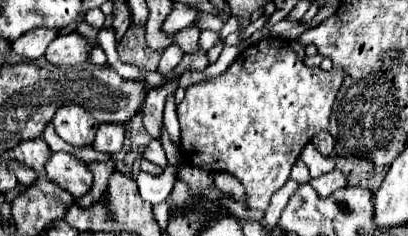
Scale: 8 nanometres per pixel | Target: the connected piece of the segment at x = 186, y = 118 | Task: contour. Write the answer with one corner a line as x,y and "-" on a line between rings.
264,38
260,42
254,42
250,44
240,56
238,60
228,68
228,72
224,72
222,76
218,78
206,78
198,84
192,84
188,90
186,90
186,96
184,100
178,104
178,120
180,120
180,130
182,130
182,136
180,136
180,152
182,152
182,158
186,164
190,166
196,166
196,168
202,168
206,172
230,172
232,176
236,176
238,180
242,180
242,186
246,188
246,206
248,208
256,208
256,210
266,210
268,208
268,202
270,202
270,196
280,190
288,178
290,178
290,170
292,170
292,164
298,160
302,148
310,142
310,138
316,134
316,132
322,132
322,130
328,130
328,118
330,118
330,112
332,112
332,104
334,104
334,98
336,98
336,92
342,84
342,74
344,70
340,68
332,68
330,72
324,72
322,68
308,68
304,66
298,58
296,58
296,52
292,50
292,46
282,40
282,38

